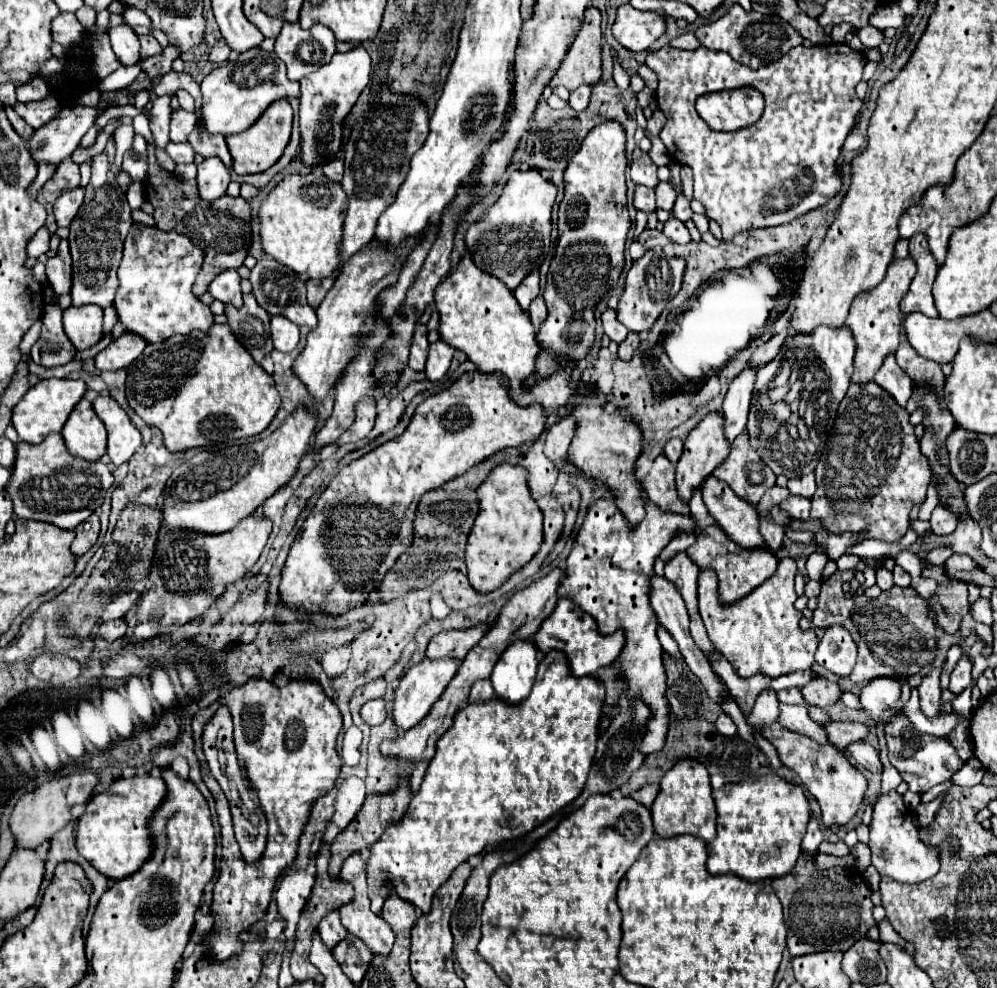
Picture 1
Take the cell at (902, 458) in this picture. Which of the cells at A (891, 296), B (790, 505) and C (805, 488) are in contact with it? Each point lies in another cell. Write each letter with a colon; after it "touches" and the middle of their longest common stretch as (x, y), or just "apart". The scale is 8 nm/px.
A: touches (862, 382)
B: touches (810, 508)
C: touches (815, 485)

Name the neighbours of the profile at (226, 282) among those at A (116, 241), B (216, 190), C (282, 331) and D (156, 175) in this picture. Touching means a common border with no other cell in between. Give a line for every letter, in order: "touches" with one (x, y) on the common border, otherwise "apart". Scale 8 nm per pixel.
A: apart
B: apart
C: apart
D: touches (218, 274)

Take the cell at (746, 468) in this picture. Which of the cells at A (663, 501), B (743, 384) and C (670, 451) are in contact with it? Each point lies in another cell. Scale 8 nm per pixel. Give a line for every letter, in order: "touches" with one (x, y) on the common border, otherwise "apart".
A: apart
B: touches (738, 435)
C: apart

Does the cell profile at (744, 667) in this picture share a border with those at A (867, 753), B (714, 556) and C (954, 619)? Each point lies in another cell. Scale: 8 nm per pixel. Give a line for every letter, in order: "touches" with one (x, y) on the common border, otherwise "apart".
A: apart
B: touches (746, 594)
C: apart

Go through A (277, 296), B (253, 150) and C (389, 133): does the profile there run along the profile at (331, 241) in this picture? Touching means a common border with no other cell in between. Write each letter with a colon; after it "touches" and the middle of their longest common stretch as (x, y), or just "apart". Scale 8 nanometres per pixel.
A: touches (285, 266)
B: apart
C: touches (342, 223)

